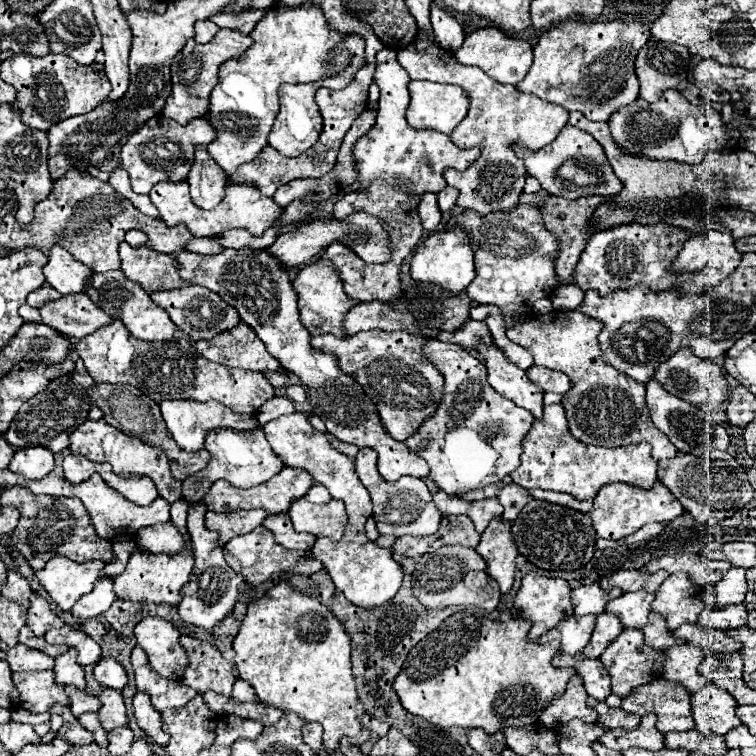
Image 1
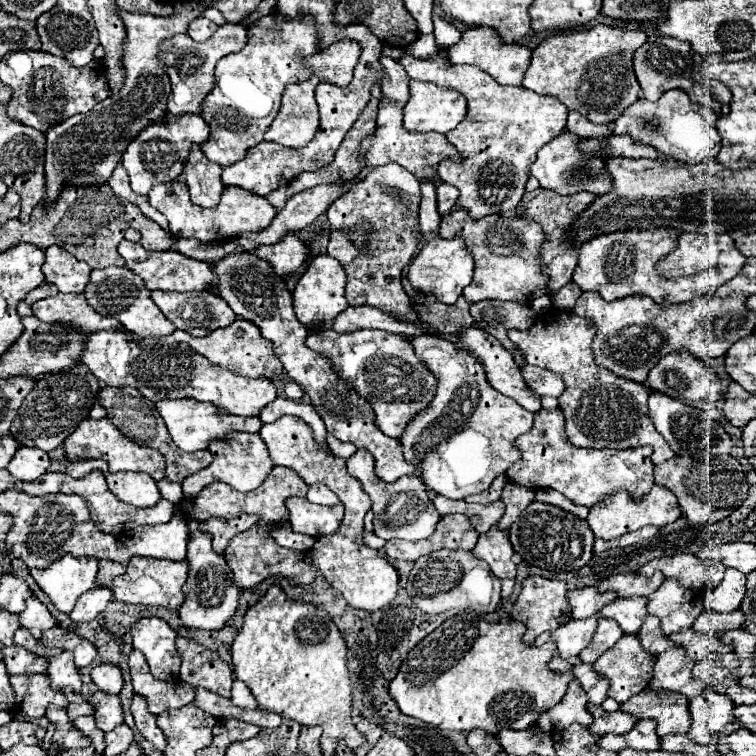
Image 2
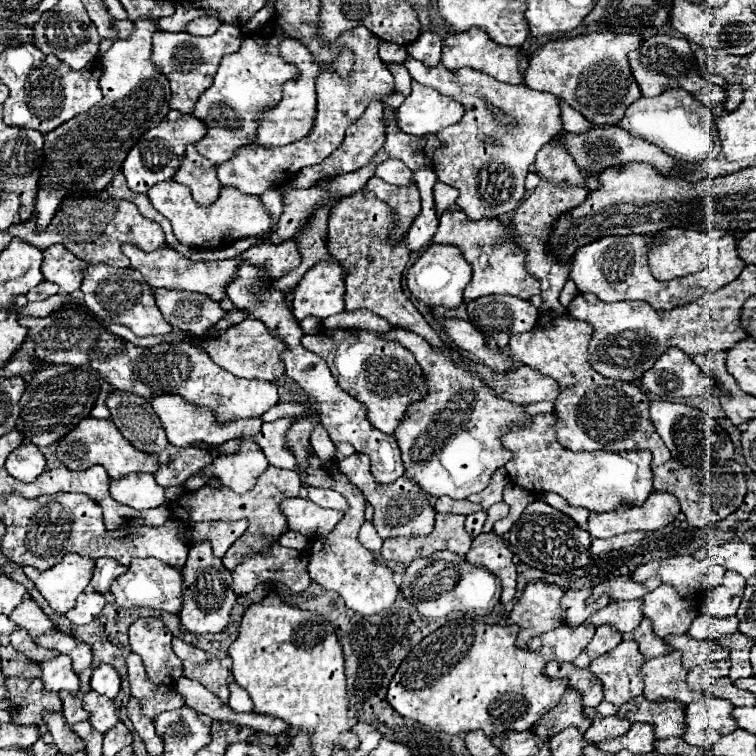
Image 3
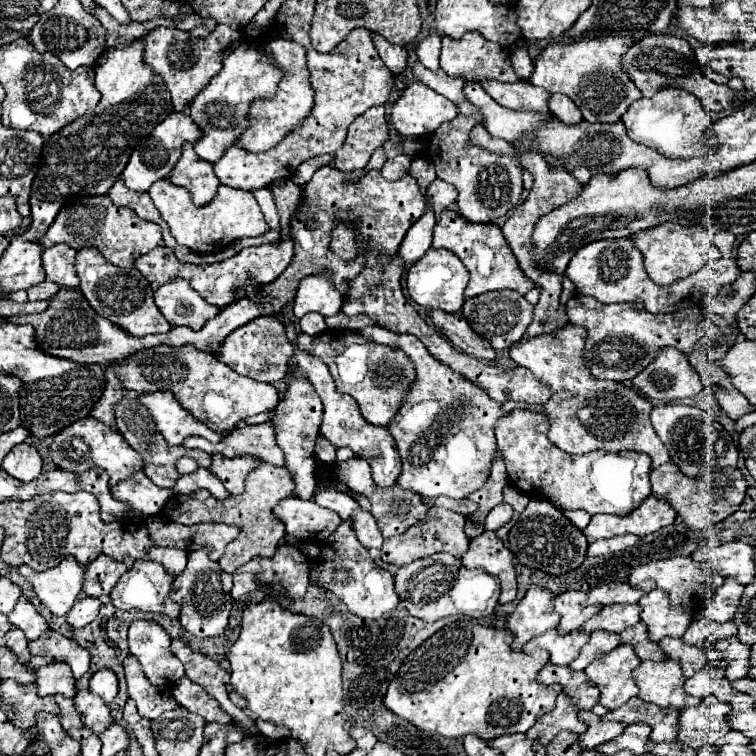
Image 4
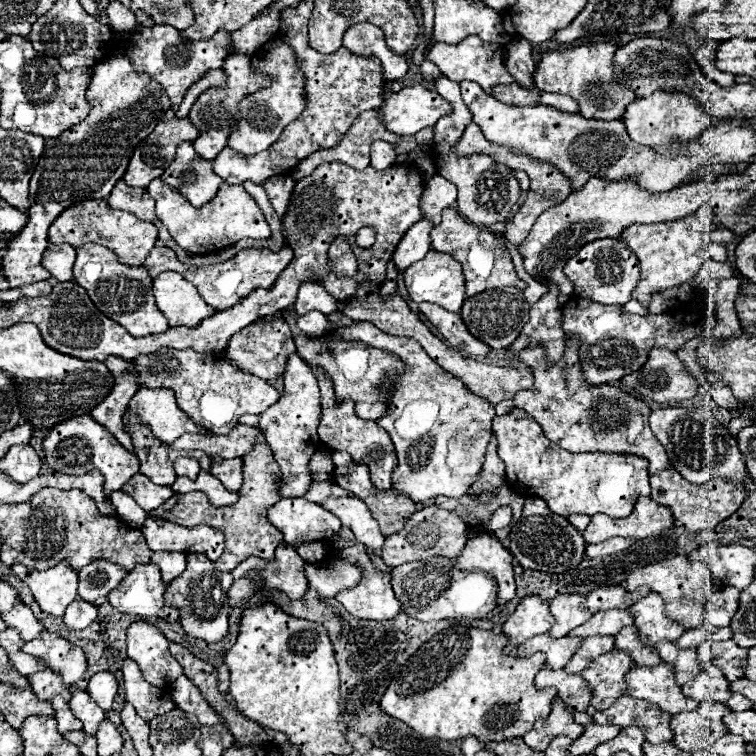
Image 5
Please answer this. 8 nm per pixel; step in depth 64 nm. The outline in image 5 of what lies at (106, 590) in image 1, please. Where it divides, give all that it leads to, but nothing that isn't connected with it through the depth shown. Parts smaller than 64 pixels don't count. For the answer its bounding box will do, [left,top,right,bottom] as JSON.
[64,598,98,630]

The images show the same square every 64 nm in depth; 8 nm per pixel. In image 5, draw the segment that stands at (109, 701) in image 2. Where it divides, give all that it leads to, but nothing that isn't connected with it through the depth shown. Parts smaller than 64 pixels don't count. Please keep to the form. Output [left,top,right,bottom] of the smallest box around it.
[68,686,106,734]

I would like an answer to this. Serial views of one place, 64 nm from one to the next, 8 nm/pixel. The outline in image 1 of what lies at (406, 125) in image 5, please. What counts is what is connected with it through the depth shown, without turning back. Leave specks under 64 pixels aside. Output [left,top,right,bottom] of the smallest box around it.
[406,80,470,134]

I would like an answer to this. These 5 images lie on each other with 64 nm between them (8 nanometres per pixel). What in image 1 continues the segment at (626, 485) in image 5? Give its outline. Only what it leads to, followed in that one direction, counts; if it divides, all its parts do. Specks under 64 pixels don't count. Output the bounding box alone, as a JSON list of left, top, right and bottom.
[510,404,658,500]

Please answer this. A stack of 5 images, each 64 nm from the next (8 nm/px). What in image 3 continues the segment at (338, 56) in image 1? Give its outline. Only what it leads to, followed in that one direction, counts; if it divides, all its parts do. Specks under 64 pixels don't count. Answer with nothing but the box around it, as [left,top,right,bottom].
[194,22,298,164]

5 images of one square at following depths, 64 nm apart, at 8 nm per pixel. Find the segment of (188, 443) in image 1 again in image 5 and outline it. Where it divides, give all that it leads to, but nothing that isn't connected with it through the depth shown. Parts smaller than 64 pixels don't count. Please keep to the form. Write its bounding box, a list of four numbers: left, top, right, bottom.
[130,388,210,444]

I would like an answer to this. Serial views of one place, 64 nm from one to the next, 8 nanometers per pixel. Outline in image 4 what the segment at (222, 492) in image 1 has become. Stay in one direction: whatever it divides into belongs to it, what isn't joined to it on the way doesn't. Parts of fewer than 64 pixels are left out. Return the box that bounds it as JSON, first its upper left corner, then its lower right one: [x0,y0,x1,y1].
[162,462,294,574]

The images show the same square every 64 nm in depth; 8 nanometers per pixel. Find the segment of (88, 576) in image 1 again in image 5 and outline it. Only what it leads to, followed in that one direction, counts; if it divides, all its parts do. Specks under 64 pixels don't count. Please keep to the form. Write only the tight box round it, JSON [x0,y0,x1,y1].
[12,560,78,618]

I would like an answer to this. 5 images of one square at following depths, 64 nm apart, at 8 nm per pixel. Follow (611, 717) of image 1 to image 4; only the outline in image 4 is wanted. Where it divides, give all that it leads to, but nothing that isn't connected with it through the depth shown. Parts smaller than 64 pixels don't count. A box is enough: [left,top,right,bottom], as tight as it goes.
[578,710,626,750]

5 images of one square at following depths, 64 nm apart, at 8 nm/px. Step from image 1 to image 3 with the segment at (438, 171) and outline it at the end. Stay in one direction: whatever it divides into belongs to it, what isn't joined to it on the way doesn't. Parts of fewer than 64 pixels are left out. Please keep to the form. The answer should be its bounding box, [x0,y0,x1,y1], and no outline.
[382,64,442,170]

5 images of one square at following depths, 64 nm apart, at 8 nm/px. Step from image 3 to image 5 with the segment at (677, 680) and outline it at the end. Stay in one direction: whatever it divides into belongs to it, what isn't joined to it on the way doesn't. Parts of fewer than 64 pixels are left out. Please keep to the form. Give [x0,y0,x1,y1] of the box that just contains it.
[626,664,698,714]

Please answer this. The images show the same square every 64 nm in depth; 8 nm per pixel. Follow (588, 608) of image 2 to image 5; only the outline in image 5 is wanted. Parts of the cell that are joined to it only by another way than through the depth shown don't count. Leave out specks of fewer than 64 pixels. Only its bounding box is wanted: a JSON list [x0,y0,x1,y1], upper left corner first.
[548,594,592,638]

